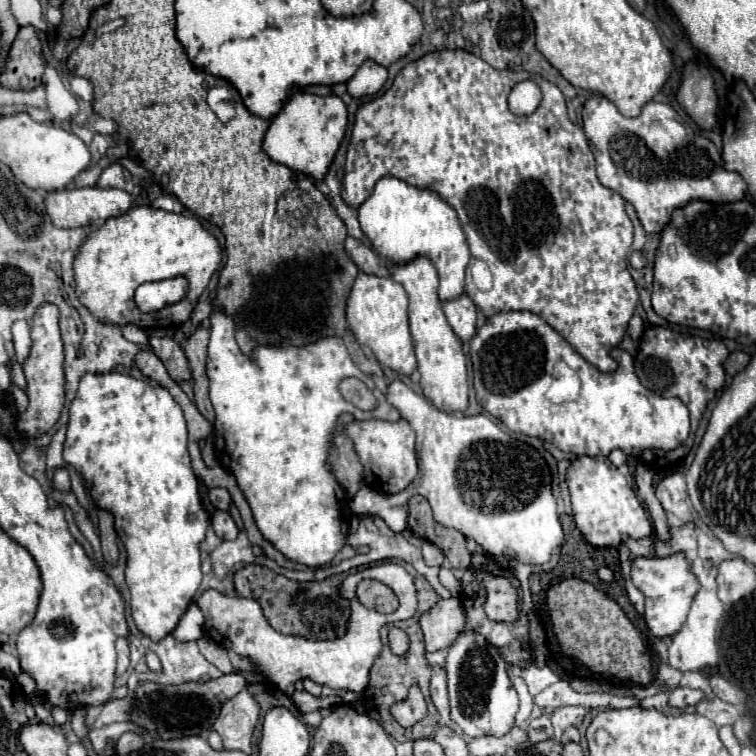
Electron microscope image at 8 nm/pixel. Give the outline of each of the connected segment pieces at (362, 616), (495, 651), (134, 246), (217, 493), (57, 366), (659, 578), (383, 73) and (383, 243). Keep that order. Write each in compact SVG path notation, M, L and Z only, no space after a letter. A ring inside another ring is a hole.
M379 564L373 568L367 568L363 572L349 574L341 584L341 594L351 600L351 622L347 628L347 634L333 642L313 642L305 638L295 636L283 636L277 630L271 628L267 618L263 616L263 610L257 600L251 598L239 598L239 596L227 596L217 590L205 590L201 598L197 600L197 606L201 608L205 616L205 632L209 638L215 638L217 644L223 648L229 648L237 652L239 656L253 662L253 666L273 684L279 686L287 696L293 694L295 682L311 678L317 684L329 686L333 690L351 690L361 692L369 682L369 668L373 666L375 654L381 650L379 630L381 626L393 622L393 620L407 620L417 610L417 598L415 598L415 586L411 576L403 566L397 564ZM361 580L381 580L391 590L397 590L397 598L401 606L393 614L379 614L365 608L355 594L355 588Z
M475 630L459 632L459 636L449 646L449 654L445 658L445 670L449 686L451 720L463 730L465 736L475 738L485 734L477 722L483 716L487 720L489 734L493 736L503 736L513 728L513 720L519 710L519 698L509 680L507 666L509 664L503 658L503 652Z
M135 206L119 218L109 218L99 230L83 242L75 256L75 282L79 300L103 322L115 326L135 324L143 330L165 328L165 318L137 310L133 302L135 288L145 282L185 276L189 280L187 306L197 306L213 272L219 268L223 250L217 238L203 228L195 216L165 212L151 206Z
M211 488L211 490L209 490L209 502L211 502L215 508L219 508L219 510L227 510L229 504L231 504L231 496L229 496L229 492L223 490L223 488Z
M43 304L37 314L33 316L31 324L31 338L33 348L23 364L25 380L27 380L27 396L29 406L23 414L17 416L17 430L25 438L41 438L49 428L55 426L59 420L59 414L63 410L65 402L65 390L63 390L63 340L59 334L59 310L53 304Z
M675 554L671 558L637 558L631 568L631 578L633 584L645 594L645 622L649 632L655 638L675 636L685 622L695 590L699 588L685 556Z
M365 60L361 68L355 72L355 76L347 82L347 92L353 98L373 96L385 86L385 82L387 82L387 68L379 66L373 60Z
M385 176L375 184L373 194L359 206L359 222L373 250L395 264L405 264L415 256L427 256L439 272L439 300L451 300L463 294L465 268L469 264L469 244L461 222L451 204L431 188L411 186L405 180Z

